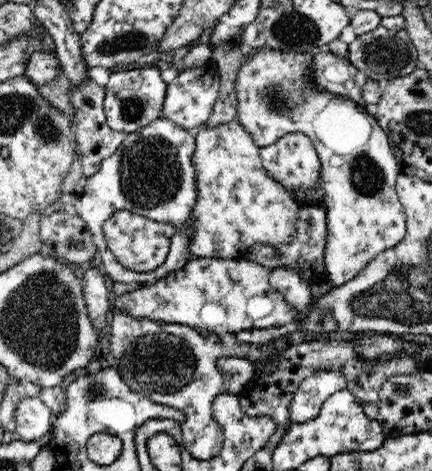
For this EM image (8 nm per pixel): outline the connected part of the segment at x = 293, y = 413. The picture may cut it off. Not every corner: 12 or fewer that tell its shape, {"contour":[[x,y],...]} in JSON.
{"contour":[[335,370],[303,379],[289,406],[292,423],[315,419],[327,397],[349,387]]}

